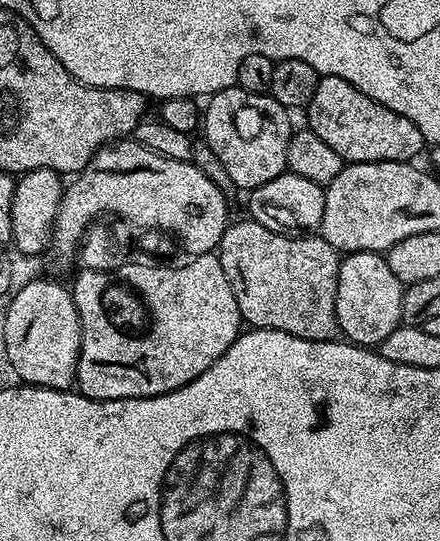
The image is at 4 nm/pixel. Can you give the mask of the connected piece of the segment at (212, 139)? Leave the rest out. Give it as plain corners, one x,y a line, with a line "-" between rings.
234,86
211,96
207,103
202,111
202,138
214,149
220,162
226,167
233,188
244,187
245,192
250,192
258,185
266,185
266,181
274,181
274,177
285,174
288,142
292,140
294,126
288,120
289,112
278,100
273,99
271,94
259,95

